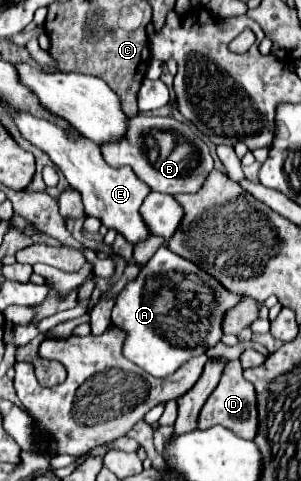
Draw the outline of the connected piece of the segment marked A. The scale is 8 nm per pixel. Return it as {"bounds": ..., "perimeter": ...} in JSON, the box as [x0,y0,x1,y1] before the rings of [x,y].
{"bounds":[111,246,241,378],"perimeter":[[[161,246],[145,262],[141,274],[119,292],[111,320],[129,334],[125,356],[151,376],[163,378],[175,372],[191,356],[203,354],[221,340],[223,312],[239,300],[241,296],[231,296],[231,292],[201,268],[177,256],[167,246]]]}

